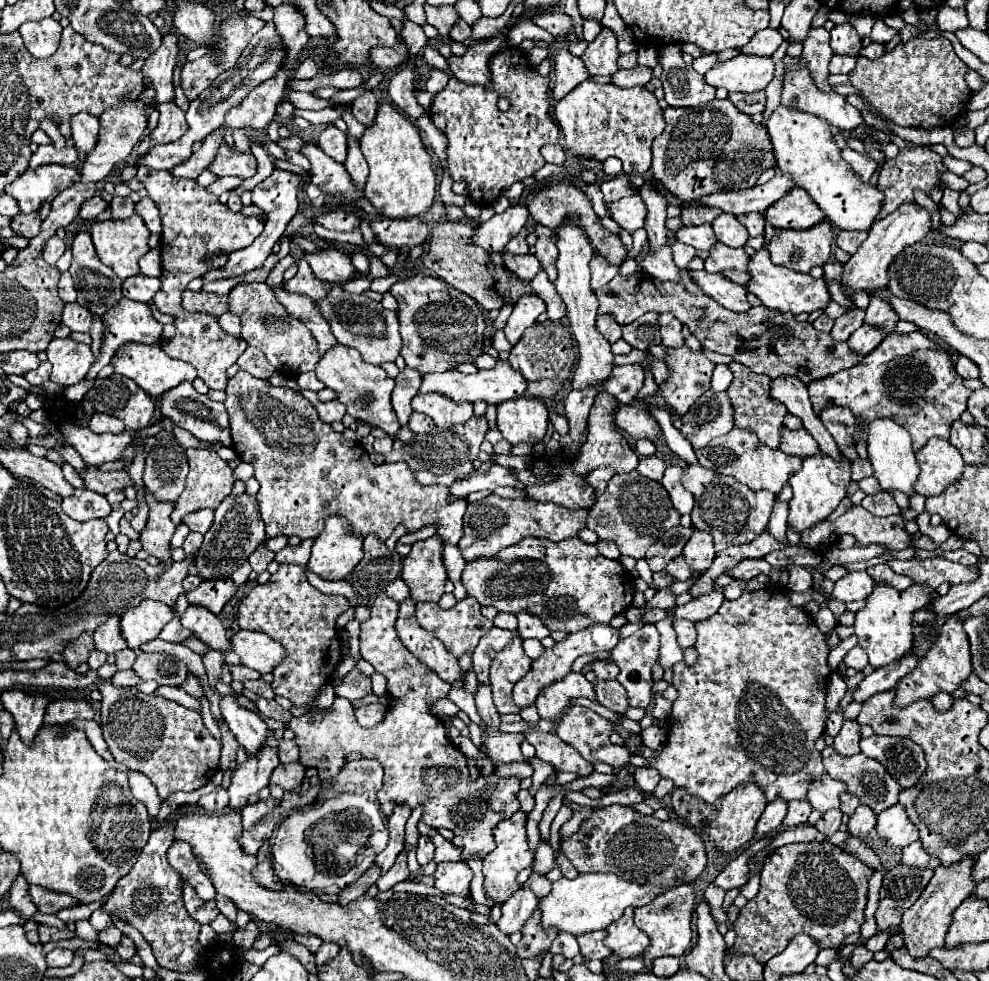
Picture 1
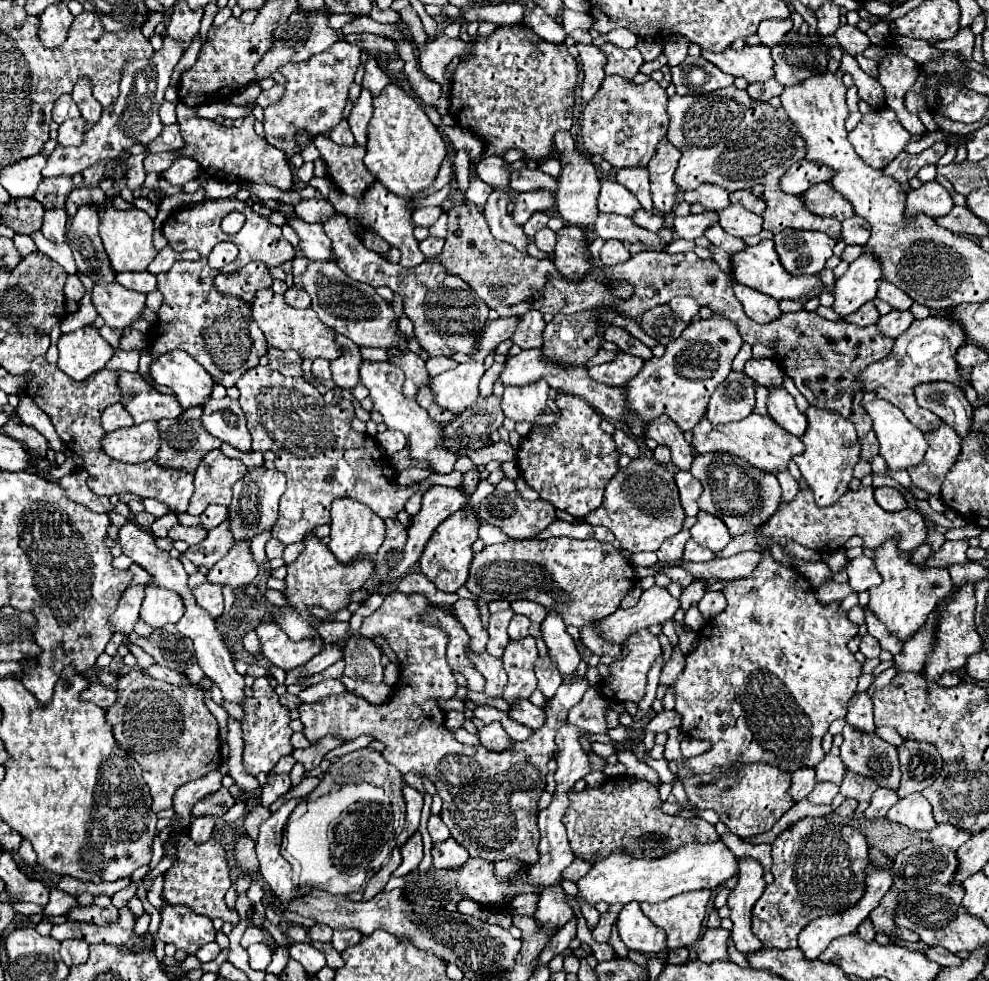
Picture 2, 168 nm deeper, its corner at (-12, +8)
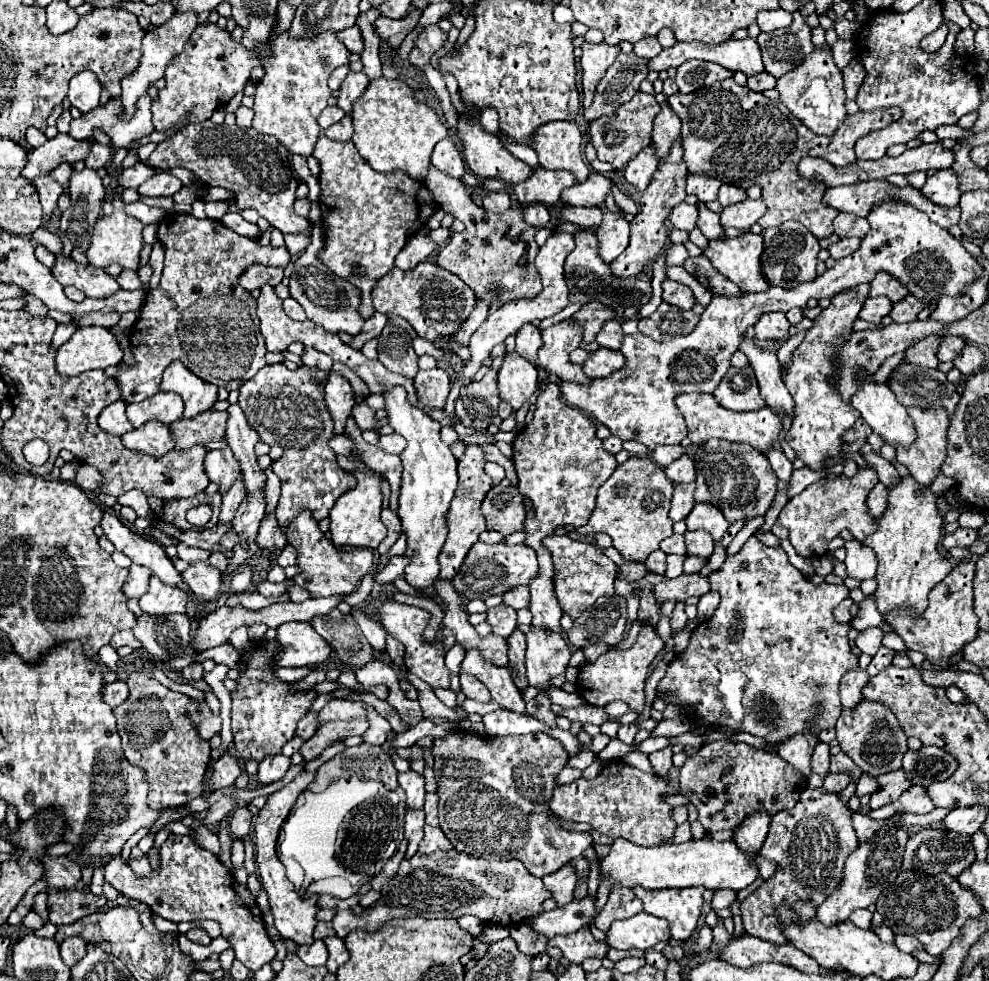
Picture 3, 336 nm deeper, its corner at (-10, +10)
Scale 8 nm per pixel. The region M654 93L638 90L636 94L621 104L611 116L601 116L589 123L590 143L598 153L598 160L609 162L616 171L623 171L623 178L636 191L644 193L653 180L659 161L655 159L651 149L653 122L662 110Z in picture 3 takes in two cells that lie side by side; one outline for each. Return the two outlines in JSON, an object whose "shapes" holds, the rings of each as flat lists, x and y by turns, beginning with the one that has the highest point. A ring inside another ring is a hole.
{"shapes":[[[638,90,632,99,621,104,611,116,601,116,590,122,589,141,598,153,598,160,609,162,616,171,623,171,630,160,651,145,653,122,662,106,656,101,654,93]],[[649,145,647,148,643,148,642,152,639,152,639,156,630,160,626,165,626,168,623,169,623,178,636,191,644,193,650,185,650,181,653,180,658,165,659,161,653,156,651,145]]]}

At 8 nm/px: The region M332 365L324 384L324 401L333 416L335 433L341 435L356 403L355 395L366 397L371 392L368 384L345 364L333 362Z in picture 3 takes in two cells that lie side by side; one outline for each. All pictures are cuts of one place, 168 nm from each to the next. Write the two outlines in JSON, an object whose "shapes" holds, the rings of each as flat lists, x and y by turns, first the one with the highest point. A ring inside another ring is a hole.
{"shapes":[[[333,362,332,365,332,372,342,374,342,376,350,382,355,395,366,397,371,393,369,391,369,386,367,386,368,384,366,384,362,378,357,376,357,374,354,374,354,372,352,372,352,370,350,370,345,364,342,364,342,362]],[[329,372,324,385,324,401,333,416,335,433,341,435,356,403,354,390,350,382,338,372]]]}

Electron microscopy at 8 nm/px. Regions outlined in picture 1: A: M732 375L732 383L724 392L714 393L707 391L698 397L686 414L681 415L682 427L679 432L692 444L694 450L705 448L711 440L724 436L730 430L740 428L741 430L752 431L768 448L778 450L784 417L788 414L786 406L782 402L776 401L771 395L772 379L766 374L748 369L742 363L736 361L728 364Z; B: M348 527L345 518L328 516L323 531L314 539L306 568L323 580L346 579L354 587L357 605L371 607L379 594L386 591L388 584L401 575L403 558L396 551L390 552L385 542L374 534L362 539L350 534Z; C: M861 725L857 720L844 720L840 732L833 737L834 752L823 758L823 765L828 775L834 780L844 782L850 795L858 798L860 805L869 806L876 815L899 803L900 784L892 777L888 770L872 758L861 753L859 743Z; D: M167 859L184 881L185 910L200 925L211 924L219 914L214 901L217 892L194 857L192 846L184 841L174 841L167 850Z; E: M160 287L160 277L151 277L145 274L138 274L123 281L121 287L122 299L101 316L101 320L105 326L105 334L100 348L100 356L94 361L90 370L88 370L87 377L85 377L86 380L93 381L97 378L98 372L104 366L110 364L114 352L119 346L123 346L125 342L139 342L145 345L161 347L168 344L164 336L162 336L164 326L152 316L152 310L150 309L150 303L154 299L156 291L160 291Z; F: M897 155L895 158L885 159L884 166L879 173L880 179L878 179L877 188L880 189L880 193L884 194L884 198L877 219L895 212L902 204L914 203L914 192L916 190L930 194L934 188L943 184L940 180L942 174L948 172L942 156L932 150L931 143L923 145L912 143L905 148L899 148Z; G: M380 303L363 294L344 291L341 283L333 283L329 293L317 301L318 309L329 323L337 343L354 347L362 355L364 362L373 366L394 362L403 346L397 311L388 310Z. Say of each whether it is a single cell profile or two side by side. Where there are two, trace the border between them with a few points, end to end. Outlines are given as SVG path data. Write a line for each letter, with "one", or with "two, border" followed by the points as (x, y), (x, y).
A: two, border (726, 391), (726, 395), (731, 403), (733, 424), (735, 426)
B: two, border (363, 539), (362, 556), (353, 566), (351, 572), (344, 578)
C: two, border (834, 752), (847, 756), (857, 752), (860, 753)
D: two, border (184, 881), (201, 899), (213, 900)
E: two, border (122, 297), (136, 301), (149, 304)
F: one
G: one

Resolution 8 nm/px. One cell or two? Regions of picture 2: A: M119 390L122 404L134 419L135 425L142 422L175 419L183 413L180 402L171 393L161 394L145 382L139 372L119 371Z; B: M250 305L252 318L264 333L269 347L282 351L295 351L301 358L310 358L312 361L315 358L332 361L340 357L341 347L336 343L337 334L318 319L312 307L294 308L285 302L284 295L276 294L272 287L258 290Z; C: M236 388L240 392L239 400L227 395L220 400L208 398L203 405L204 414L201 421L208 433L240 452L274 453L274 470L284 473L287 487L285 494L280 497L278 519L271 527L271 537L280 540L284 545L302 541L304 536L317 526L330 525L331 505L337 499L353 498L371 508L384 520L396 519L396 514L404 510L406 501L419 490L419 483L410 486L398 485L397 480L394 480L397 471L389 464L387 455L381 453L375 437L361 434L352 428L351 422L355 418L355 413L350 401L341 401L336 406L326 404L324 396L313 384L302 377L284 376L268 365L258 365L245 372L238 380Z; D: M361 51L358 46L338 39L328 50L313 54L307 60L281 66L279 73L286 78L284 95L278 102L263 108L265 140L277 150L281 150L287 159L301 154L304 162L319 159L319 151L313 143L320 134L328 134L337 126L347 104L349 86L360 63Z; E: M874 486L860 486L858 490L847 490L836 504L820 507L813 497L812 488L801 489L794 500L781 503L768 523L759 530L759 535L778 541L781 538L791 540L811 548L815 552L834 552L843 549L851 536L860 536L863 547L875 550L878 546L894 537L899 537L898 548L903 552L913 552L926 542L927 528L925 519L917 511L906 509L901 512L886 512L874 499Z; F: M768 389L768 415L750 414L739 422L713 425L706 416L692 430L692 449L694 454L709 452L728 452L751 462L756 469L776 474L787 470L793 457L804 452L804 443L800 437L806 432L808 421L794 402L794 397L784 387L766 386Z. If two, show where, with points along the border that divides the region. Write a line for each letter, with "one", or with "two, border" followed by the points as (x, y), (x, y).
A: one
B: one
C: two, border (239, 400), (238, 404), (244, 414), (246, 427), (250, 435), (251, 450)
D: two, border (312, 141), (304, 130), (296, 136), (296, 140), (301, 147), (301, 153)
E: one
F: two, border (768, 414), (773, 421), (799, 438)

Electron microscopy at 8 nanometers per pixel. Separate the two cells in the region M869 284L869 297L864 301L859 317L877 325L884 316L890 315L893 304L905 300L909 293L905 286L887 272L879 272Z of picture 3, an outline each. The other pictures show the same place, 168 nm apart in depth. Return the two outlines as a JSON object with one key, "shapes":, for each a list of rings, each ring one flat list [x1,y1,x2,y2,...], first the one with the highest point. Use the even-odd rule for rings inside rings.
{"shapes":[[[879,272,869,284,869,297,885,296,887,300,896,304,896,302,905,300,906,296,909,296,907,288,899,284,899,281,887,272]],[[885,296,882,297,868,297,864,301,859,317,870,324,880,324,884,316,890,315,893,302,887,300]]]}

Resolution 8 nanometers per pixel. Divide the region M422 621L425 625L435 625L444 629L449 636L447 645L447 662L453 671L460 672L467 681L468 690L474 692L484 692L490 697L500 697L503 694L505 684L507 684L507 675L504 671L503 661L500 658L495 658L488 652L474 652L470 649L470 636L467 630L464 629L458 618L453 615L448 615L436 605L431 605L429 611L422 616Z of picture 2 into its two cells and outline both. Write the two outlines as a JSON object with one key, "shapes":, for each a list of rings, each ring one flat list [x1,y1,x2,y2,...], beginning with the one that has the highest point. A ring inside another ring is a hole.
{"shapes":[[[431,605,429,611,422,616,425,625,435,625,444,629,449,636,447,645,447,662,453,671,460,672,467,681,468,690,482,692,485,687,485,679,472,661,467,658,466,649,470,645,470,636,464,629,458,618,448,615,436,605]],[[470,645,466,649,466,653,476,670,484,676,484,694,494,698,502,696,505,684,507,684,502,659,495,658,488,652,474,652,470,649]]]}

